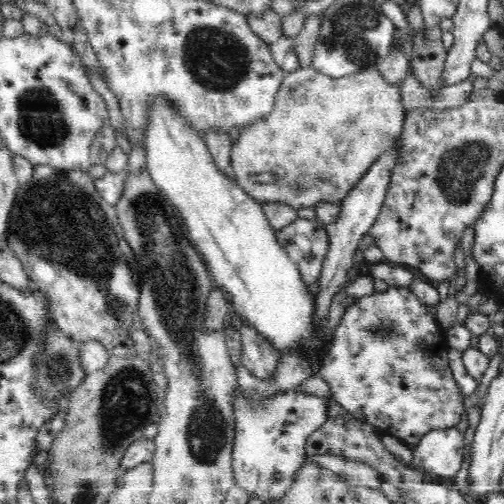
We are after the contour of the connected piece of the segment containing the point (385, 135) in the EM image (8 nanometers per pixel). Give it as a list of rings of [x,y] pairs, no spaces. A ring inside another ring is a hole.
[[[311,66],[302,67],[294,72],[284,75],[280,90],[275,94],[275,103],[272,112],[262,120],[256,120],[246,128],[241,129],[238,138],[233,142],[231,150],[231,172],[234,180],[254,199],[259,202],[285,202],[294,209],[303,206],[316,206],[320,200],[340,205],[340,202],[348,196],[348,192],[354,188],[354,184],[366,174],[366,170],[374,164],[377,158],[388,149],[394,147],[396,140],[402,133],[407,112],[402,105],[400,87],[388,84],[375,66],[362,70],[358,74],[332,78],[319,73]]]

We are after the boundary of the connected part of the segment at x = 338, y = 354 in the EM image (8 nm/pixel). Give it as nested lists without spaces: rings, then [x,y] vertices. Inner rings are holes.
[[[389,286],[383,292],[374,291],[371,295],[360,297],[355,303],[349,306],[342,315],[335,333],[331,340],[331,346],[328,350],[328,357],[320,360],[316,373],[320,375],[331,388],[331,395],[336,402],[345,408],[358,421],[364,421],[366,424],[375,425],[380,433],[391,432],[400,441],[405,442],[412,449],[416,448],[416,444],[420,442],[420,438],[428,434],[430,430],[448,430],[452,426],[456,426],[462,420],[462,414],[466,409],[463,404],[463,396],[458,388],[457,382],[453,377],[453,372],[448,360],[448,343],[445,333],[442,330],[436,318],[436,307],[422,303],[420,299],[410,290],[410,287],[394,287]]]

